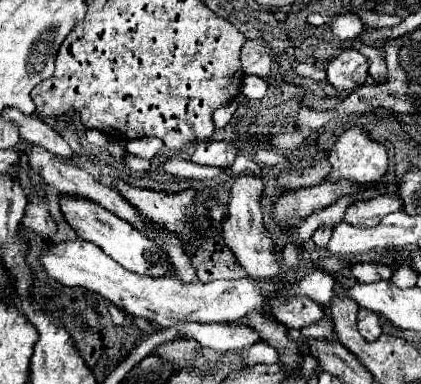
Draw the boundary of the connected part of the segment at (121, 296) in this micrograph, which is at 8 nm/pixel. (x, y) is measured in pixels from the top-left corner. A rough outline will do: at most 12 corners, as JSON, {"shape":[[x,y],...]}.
{"shape":[[81,239],[41,255],[67,287],[171,327],[271,315],[271,281],[143,277]]}

